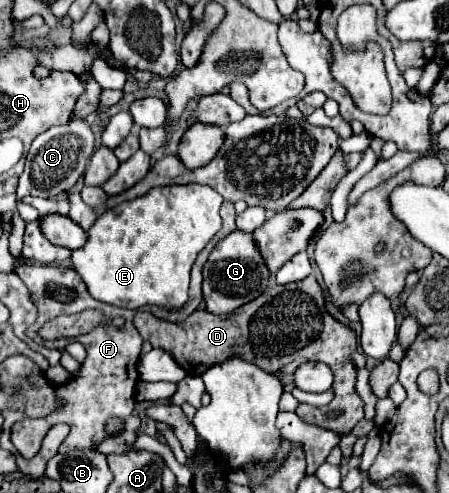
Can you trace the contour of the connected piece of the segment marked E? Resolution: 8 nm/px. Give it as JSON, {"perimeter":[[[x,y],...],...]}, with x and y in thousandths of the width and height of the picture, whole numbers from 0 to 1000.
{"perimeter":[[[383,375],[383,379],[343,379],[325,396],[272,408],[267,416],[232,428],[214,452],[196,469],[196,493],[160,509],[165,550],[183,562],[196,582],[196,594],[258,623],[307,627],[316,619],[347,619],[370,631],[405,631],[419,611],[419,578],[423,578],[423,546],[441,521],[441,513],[463,497],[463,489],[494,460],[490,444],[490,391],[459,375]]]}

